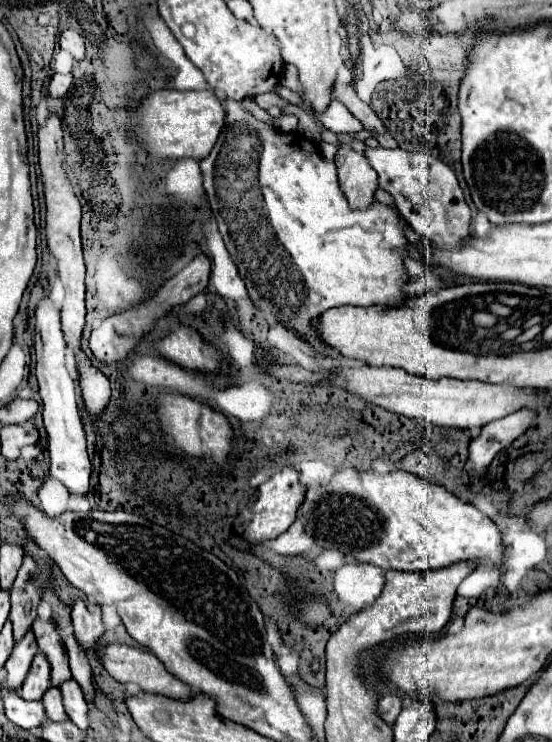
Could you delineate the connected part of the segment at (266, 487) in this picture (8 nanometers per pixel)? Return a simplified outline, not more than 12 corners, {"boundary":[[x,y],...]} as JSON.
{"boundary":[[291,465],[257,487],[235,519],[253,543],[291,527],[305,485]]}

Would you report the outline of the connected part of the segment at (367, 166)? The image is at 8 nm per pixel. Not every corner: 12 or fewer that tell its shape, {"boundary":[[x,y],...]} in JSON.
{"boundary":[[339,147],[335,165],[351,207],[367,207],[377,175],[367,157]]}

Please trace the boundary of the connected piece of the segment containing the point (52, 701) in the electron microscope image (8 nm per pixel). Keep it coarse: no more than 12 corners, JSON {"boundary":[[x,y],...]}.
{"boundary":[[49,687],[43,705],[51,721],[67,719],[61,703],[61,691]]}

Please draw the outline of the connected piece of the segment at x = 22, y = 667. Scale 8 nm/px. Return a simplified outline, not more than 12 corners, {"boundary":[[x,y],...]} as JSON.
{"boundary":[[29,629],[7,659],[7,687],[19,689],[37,653]]}

